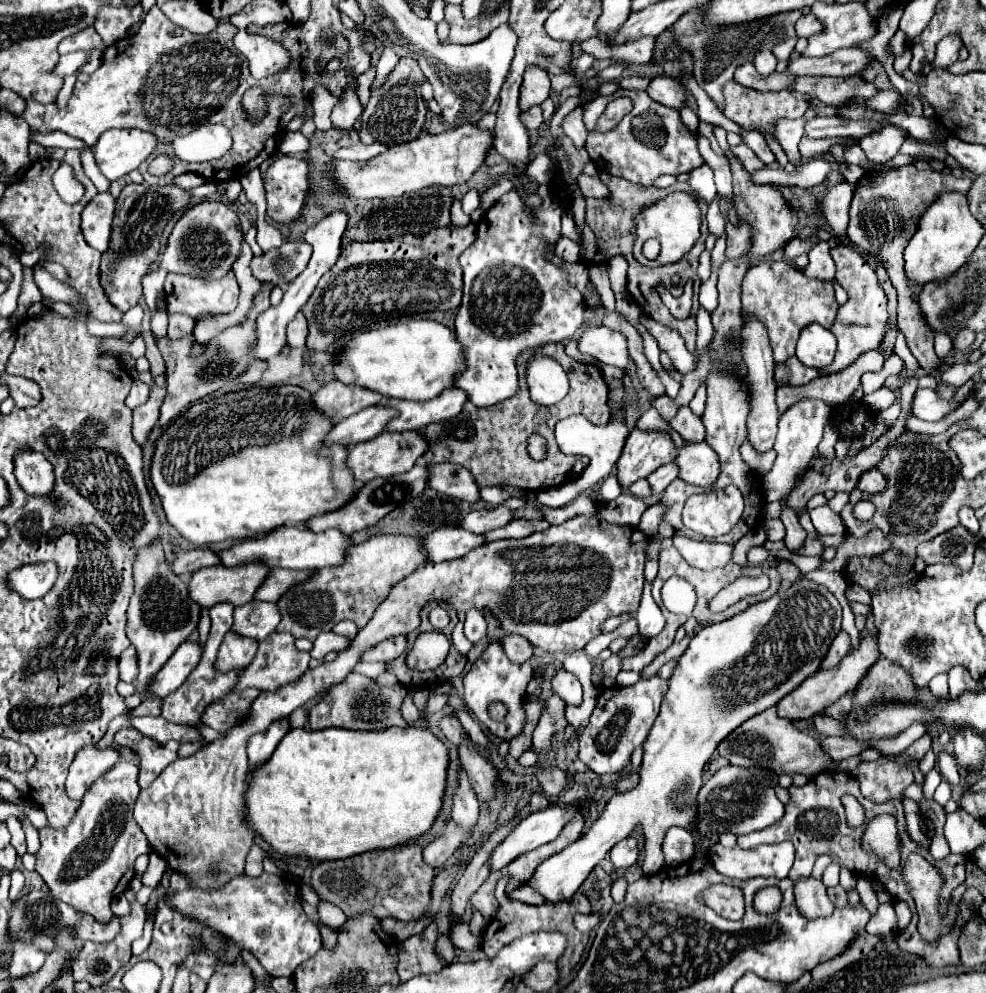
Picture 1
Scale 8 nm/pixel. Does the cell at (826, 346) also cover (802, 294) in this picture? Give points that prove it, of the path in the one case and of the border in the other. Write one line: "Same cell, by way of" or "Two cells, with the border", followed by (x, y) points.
Two cells, with the border (795, 355), (795, 347), (799, 340), (799, 335), (804, 328), (816, 323), (830, 329)

